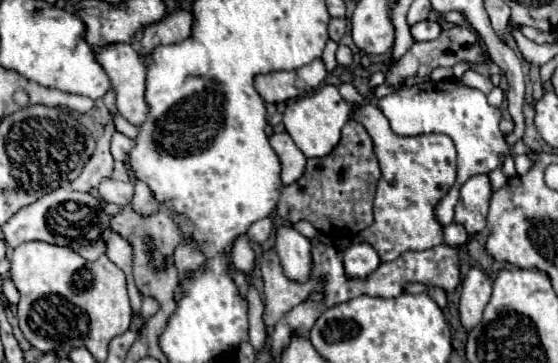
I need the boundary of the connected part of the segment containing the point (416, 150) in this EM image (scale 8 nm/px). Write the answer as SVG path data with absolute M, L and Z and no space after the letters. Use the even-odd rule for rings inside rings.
M365 104L353 110L353 118L361 122L373 138L375 154L381 164L381 180L375 196L375 224L357 234L361 242L371 244L381 262L391 262L407 250L429 250L443 244L443 228L435 220L435 206L455 182L455 146L445 134L397 136L389 128L383 112Z

